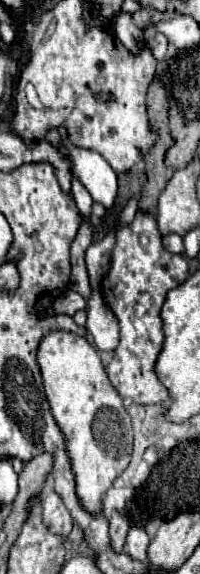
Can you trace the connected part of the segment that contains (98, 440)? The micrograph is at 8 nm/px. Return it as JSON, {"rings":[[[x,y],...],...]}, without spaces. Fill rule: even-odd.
{"rings":[[[52,331],[38,347],[38,365],[42,369],[50,411],[66,441],[66,453],[76,477],[78,501],[88,513],[100,515],[106,491],[130,463],[130,415],[122,405],[122,397],[118,397],[118,391],[110,385],[96,347],[88,343],[86,337],[70,331]]]}

